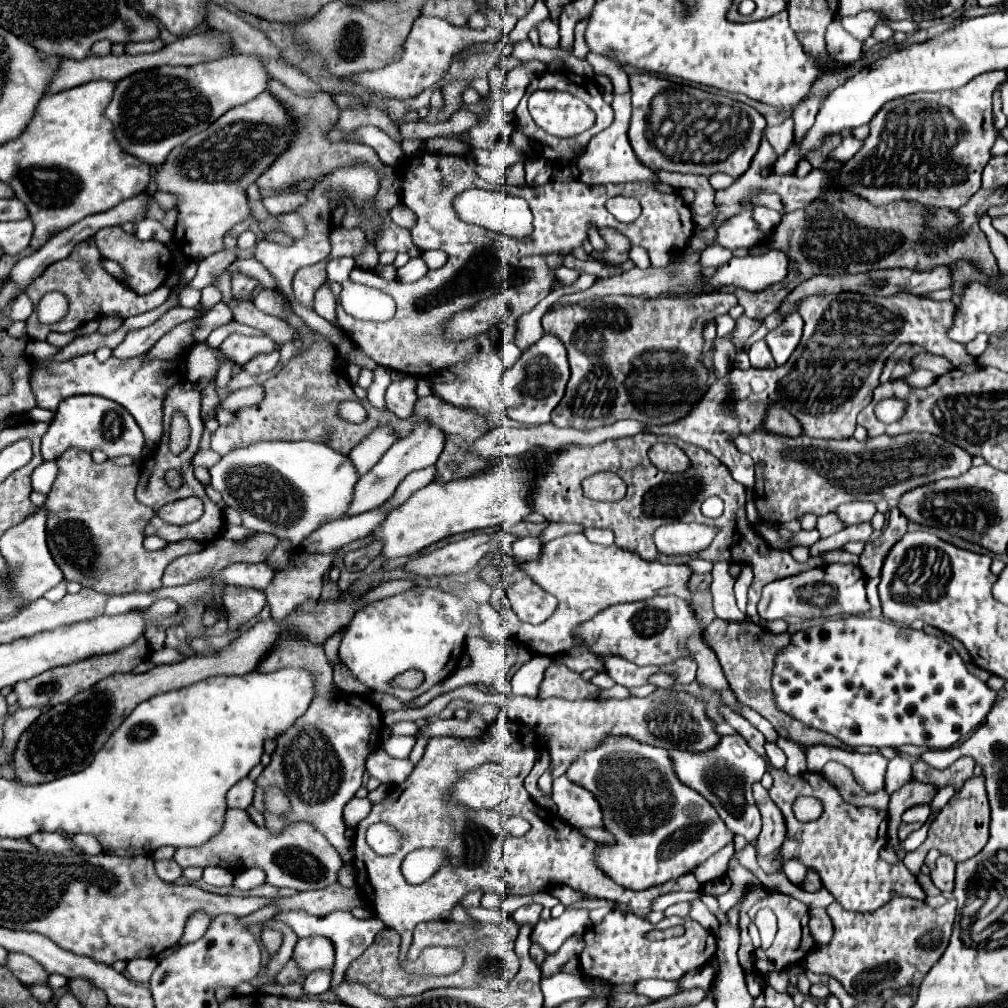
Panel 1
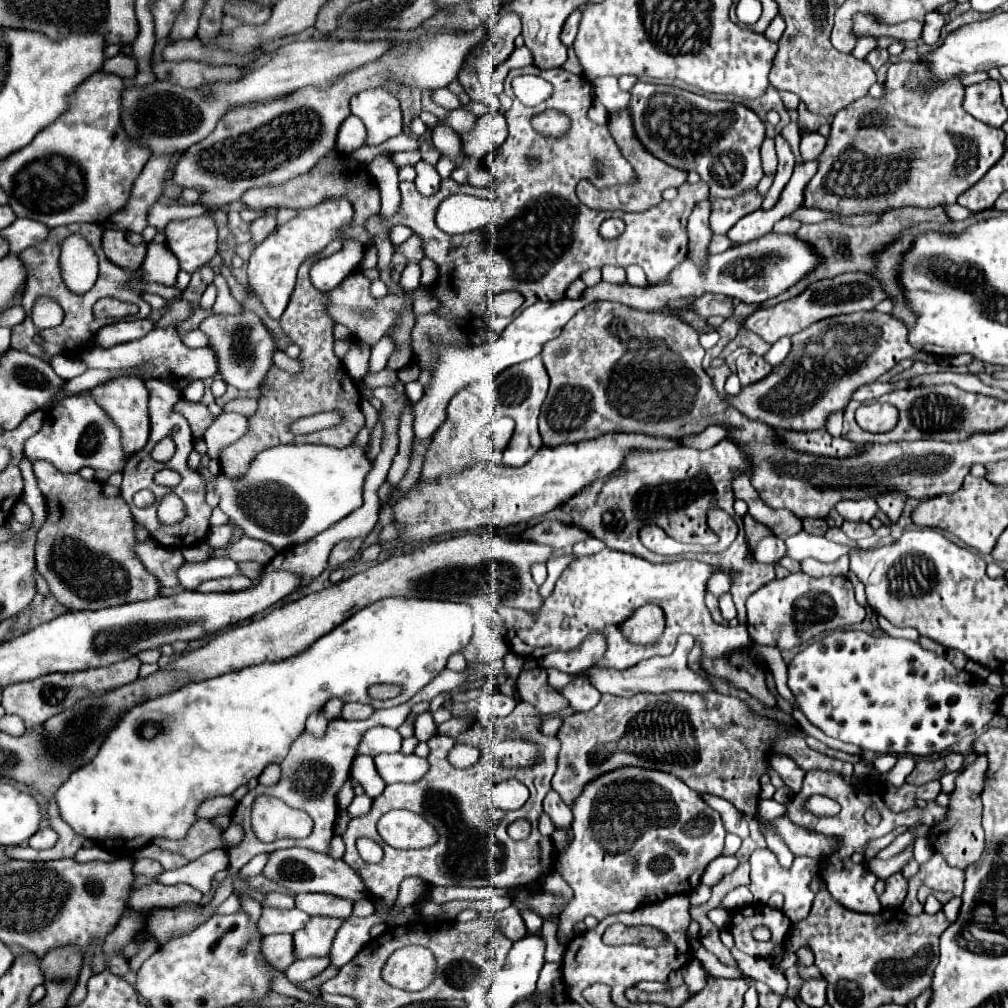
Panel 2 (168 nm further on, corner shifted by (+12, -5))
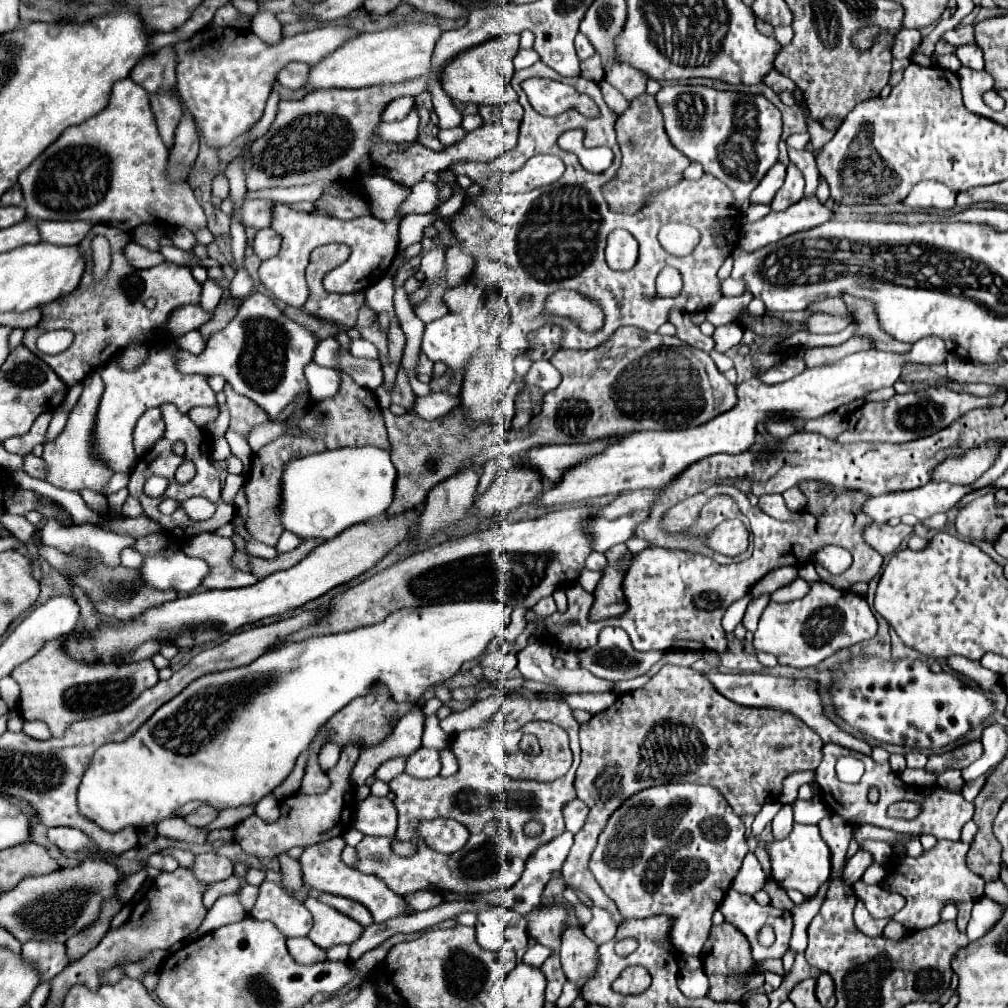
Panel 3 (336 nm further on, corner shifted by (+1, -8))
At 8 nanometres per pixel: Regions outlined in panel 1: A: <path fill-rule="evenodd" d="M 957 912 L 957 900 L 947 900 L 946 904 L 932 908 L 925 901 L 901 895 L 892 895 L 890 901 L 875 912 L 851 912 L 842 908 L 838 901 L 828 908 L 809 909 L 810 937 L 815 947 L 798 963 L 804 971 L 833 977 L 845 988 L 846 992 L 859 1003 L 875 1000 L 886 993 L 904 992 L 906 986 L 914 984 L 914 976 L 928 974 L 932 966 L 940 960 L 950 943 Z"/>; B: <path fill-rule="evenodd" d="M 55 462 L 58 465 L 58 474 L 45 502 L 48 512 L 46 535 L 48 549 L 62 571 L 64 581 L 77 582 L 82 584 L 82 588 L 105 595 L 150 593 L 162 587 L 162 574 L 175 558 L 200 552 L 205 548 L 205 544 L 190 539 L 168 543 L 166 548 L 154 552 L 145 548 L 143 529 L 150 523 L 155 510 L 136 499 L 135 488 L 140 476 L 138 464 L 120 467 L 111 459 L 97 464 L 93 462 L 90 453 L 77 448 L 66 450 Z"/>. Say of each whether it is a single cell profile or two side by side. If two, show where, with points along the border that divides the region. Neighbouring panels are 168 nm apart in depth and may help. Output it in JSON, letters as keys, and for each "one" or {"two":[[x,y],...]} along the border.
{"A":{"two":[[825,909],[832,927],[832,935],[827,943],[815,947]]},"B":"one"}

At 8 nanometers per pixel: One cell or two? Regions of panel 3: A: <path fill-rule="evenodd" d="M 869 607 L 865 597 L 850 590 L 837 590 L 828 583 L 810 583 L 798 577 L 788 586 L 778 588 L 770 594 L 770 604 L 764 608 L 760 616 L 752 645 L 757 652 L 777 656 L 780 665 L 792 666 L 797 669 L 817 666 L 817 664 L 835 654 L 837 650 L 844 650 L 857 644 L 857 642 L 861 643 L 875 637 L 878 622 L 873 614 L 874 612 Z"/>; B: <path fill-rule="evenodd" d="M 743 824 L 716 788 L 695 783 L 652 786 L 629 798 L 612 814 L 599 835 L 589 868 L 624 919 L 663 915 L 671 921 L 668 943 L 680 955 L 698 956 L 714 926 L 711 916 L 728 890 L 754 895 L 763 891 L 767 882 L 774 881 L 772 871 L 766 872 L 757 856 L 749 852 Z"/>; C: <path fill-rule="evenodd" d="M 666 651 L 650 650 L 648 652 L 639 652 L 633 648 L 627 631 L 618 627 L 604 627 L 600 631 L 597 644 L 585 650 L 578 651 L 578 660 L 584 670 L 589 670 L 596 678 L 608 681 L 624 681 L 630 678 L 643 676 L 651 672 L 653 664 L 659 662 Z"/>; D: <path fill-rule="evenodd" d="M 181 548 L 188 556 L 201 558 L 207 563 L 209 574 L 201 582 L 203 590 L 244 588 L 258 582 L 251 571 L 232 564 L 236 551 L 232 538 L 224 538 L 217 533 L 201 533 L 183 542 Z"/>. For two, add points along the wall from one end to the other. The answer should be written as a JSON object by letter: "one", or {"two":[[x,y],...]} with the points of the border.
{"A":{"two":[[810,583],[808,592],[800,598],[786,602],[770,601]]},"B":{"two":[[748,851],[741,861],[740,868],[731,883],[731,887]]},"C":"one","D":"one"}

